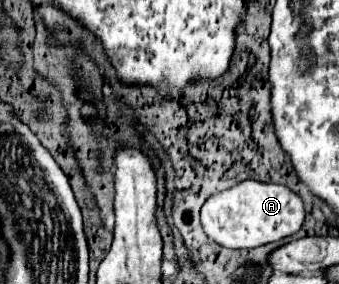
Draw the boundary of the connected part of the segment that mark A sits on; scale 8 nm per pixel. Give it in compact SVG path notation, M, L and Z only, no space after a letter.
M245 179L231 189L211 195L201 207L201 225L209 239L221 247L251 249L271 241L279 241L297 233L303 225L305 207L297 193L279 183L263 183L257 179Z

